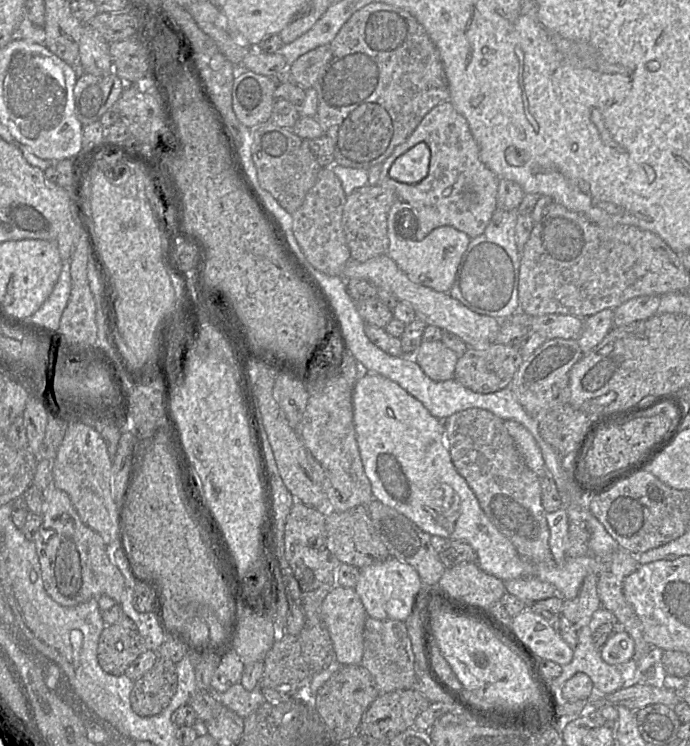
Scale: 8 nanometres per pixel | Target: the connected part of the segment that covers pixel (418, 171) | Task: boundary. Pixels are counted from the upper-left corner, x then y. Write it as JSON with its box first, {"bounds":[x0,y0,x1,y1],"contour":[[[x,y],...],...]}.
{"bounds":[389,142,430,184],"contour":[[[420,142],[401,153],[389,169],[389,175],[404,184],[417,184],[428,174],[430,150],[426,143]]]}

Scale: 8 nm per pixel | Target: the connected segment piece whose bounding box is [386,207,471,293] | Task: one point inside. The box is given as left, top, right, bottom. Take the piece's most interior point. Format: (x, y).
(433, 262)

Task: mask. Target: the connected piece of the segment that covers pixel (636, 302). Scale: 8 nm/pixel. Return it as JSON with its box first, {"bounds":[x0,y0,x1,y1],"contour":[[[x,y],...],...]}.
{"bounds":[613,296,661,327],"contour":[[[639,296],[626,301],[614,309],[613,326],[622,327],[646,320],[657,313],[661,296]]]}

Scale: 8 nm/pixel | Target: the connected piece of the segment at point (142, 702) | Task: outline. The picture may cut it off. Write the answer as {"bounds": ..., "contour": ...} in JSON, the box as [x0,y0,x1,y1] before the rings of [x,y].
{"bounds":[130,656,176,717],"contour":[[[158,656],[153,667],[134,682],[130,694],[131,707],[143,717],[157,715],[170,704],[176,689],[175,664]]]}

